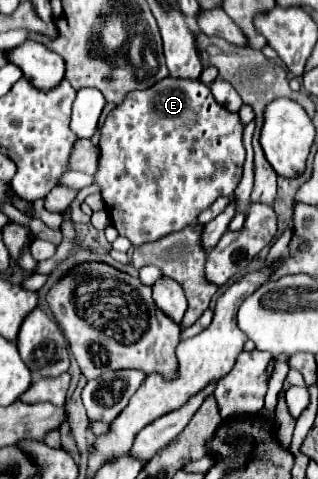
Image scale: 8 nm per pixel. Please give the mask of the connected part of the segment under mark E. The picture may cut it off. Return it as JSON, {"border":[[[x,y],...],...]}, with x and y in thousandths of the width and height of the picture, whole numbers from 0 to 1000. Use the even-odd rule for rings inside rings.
{"border":[[[516,161],[509,169],[484,173],[465,186],[428,186],[390,198],[390,211],[377,219],[365,219],[346,240],[333,244],[321,269],[314,269],[314,294],[308,294],[308,311],[314,311],[314,332],[308,332],[308,357],[296,365],[296,386],[314,390],[314,407],[321,420],[333,424],[333,436],[346,445],[352,470],[371,478],[377,491],[403,495],[415,503],[421,516],[465,507],[465,503],[491,503],[528,486],[566,482],[585,470],[610,470],[616,453],[654,436],[686,411],[723,411],[736,403],[736,395],[748,390],[755,374],[761,374],[761,344],[767,344],[767,303],[761,303],[761,278],[767,278],[767,261],[755,253],[748,236],[730,236],[711,228],[711,219],[686,215],[667,203],[667,190],[648,173],[635,173],[629,165],[572,165],[572,161]]]}

